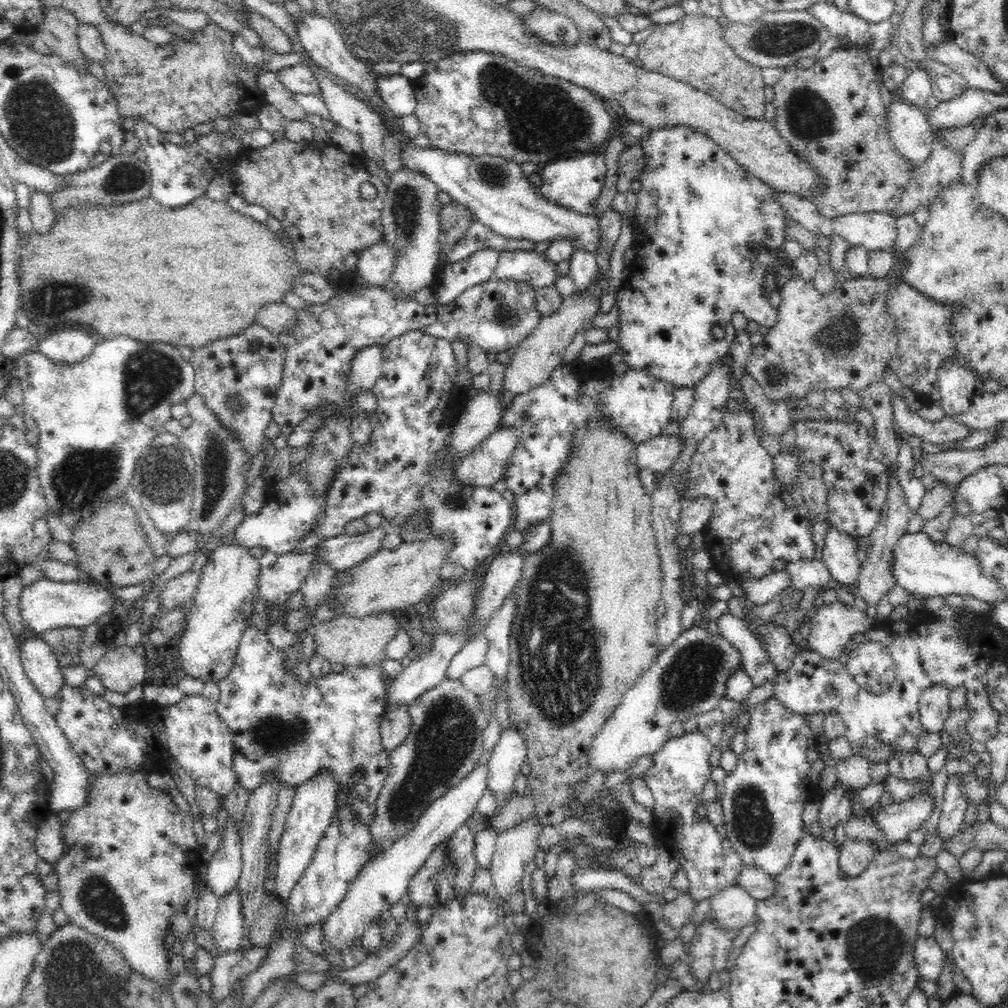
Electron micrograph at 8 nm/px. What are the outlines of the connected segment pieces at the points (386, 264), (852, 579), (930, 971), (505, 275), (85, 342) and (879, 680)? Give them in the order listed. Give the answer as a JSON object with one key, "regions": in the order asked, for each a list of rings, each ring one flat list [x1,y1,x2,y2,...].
{"regions":[[[385,242,372,244,361,252,355,274,370,287,382,287,388,282,398,255,398,251]],[[828,522,822,562,827,566,833,586,854,589,860,576,861,564,856,556,856,542,850,535,840,533]],[[935,937,919,938,914,944,914,957,922,979,936,981,945,967,945,954,939,948]],[[504,251,499,254,497,267,494,270,494,279,517,280,530,283,535,289,554,285,559,278,556,271,557,264,547,260,546,255,536,251]],[[62,328,43,332,43,340,39,342,38,350,52,362,58,364,76,364,86,360,96,346,84,330]],[[862,643,849,652,847,671,864,691,883,694,895,681,896,663,880,643]]]}

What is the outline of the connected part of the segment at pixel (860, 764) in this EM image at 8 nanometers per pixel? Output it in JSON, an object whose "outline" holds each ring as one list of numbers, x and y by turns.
{"outline":[[853,754,836,761,837,777,844,787,858,790,872,783,870,761,862,755]]}

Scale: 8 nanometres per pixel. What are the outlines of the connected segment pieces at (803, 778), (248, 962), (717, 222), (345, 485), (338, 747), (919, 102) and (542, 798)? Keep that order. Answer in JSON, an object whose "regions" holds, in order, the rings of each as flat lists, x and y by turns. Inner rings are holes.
{"regions":[[[773,696,765,702,755,704,750,711,750,722,746,726,747,747,739,756,736,768,724,779,720,801,727,838,741,858,742,866,759,868,775,878,788,866,798,841,808,833,802,822,802,811,810,800,816,798,812,796,814,788,808,784,818,782,824,770,824,761,817,737,808,725,808,716,792,712]],[[270,944,262,948,250,948,244,953,238,950,217,956,214,968,209,972,212,988,208,995,212,998,213,1006,230,996,230,990,242,976,260,968,265,957,269,956,269,946]],[[672,126,672,128,652,128,648,130,648,138,641,144,644,151,644,172,640,174,641,190,637,194,638,206,636,206,636,222,633,227,633,244,636,254,633,260,626,265,629,277,618,290,616,307,618,307,618,347,622,354,622,361,634,367,636,370,647,372,648,375,660,380,672,383,676,387,695,387,712,366,729,352,729,346,736,336,735,326,731,318,734,313,742,313,748,320,755,320,762,326,763,331,772,330,778,320,777,308,774,308,763,295,764,275,774,273,776,286,780,290,793,275,792,264,782,264,782,245,787,239,786,219,784,209,778,205,775,199,776,190,768,186,759,177,752,175,743,166,740,166,723,148,712,142,703,132,692,132,684,126],[714,326,724,328,724,338,716,339,712,335]],[[408,331,399,337,392,338,382,350,382,376,376,380,372,394,377,398,378,424,374,428,370,441,366,445,354,444,348,452,349,462,332,482,328,492,324,518,312,532,308,532,300,544,296,544,296,554,308,554,324,540,345,533,345,524,356,518,363,518,375,512,384,516,397,531,414,513,428,513,428,523,432,538,448,538,453,543,453,550,448,555,448,562,463,566,470,575,480,566,486,566,499,555,498,548,503,543,512,524,514,507,500,493,490,488,468,487,460,485,454,479,457,463,450,459,448,444,452,436,452,424,444,422,444,414,452,412,448,402,448,390,456,378,456,357,452,351,452,341,437,339,422,331]],[[262,598,258,600,253,608,248,626,244,629,242,638,239,642,239,647,235,656,234,664,230,669,230,672,219,682,220,697,217,702,217,713,220,717,221,722,227,724,227,727,232,731,233,734,233,769,236,773,237,783,246,789,246,792,250,795,258,784,264,784,271,774,277,776,277,780,284,788,298,788,298,786,304,784,309,777,316,776,316,772,322,770,331,770,332,776,335,776,337,782,337,804,345,802,349,804,355,815,361,820,366,826,372,824,372,818,374,812,376,812,376,800,380,796,380,788,384,786,384,780,388,776,390,764,390,754,384,747,382,747,382,737,380,737,380,722,384,718,386,712,386,704,388,704,387,689,389,688,391,676,382,669,382,667,345,667,342,672,330,673,322,678,310,677,307,683,300,683,300,680,296,679,296,675,290,675,286,669,284,669,284,656,279,650,273,647,273,644,269,641,268,632,268,607,266,607,266,601],[362,768,362,776,358,776,356,770]],[[912,65,911,72,908,73,906,80,903,80,903,83,896,89,901,100,926,111,928,98,933,95,931,86,932,82,930,82,928,71]],[[595,418,594,421,591,421,591,424,586,429,583,429,580,435,575,437,575,444,571,452,568,453,567,464,563,467,561,476,557,477,555,481,556,488,554,488,548,520,550,527,552,527,552,541,549,541,547,549,536,553,528,553,524,558,524,566,522,566,522,572,520,572,520,578,516,584,518,585,518,606,516,606,516,616,512,620,512,630,510,630,510,646,508,646,510,647,510,664,508,664,508,686,505,696,508,703,509,726,517,728,525,736,527,746,525,760,530,764,530,774,527,776,525,798,513,795,506,803,506,806,498,814,495,813,490,818,490,827,498,833,514,828,514,826,528,820,528,818,537,818,542,828,544,826,556,826,556,824,560,824,560,822,564,822,568,818,578,818,585,820,585,822,607,822,607,826,612,830,612,832,608,833,612,834,615,841,620,835,626,835,624,834,624,828,626,828,626,820,630,816,628,816,622,803,619,803,613,811,606,811,600,805,600,797,594,798,586,802,585,809,581,812,574,812,570,805,566,804,575,800,574,795,572,795,572,792,574,792,572,786,588,780,588,777,593,774,592,770,590,770,590,763,588,763,588,754,596,734,600,732,600,728,604,726,608,716,612,716,612,712,616,710,616,704,620,704,622,696,632,688,641,676,644,676,645,672,648,672,653,660,661,652,657,643,659,618,656,617,656,606,660,604,662,594,661,558,657,548,653,518,651,517,651,495,642,488,638,469,634,467,632,456,634,456,635,452,636,444,632,443,622,433,614,431,610,427,608,418]]]}

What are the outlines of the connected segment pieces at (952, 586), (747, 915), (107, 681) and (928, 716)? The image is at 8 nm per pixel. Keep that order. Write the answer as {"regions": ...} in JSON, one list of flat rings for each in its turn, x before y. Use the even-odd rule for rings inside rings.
{"regions":[[[923,531,918,534,906,532,898,538,892,558,891,569,896,585,920,598,969,594,988,604,1004,601,1005,590,995,580,983,575,976,554,966,554,962,548,950,546,946,542,935,542]],[[734,884,710,899,710,917,716,921,718,929,740,931,753,923,757,901]],[[128,645,110,648,97,662,91,674,98,676,110,691,125,694,144,681,146,659]],[[937,684,923,691,919,700,919,715,922,728,926,732,940,732,943,730,944,721,951,711,948,705,950,693,948,688]]]}

